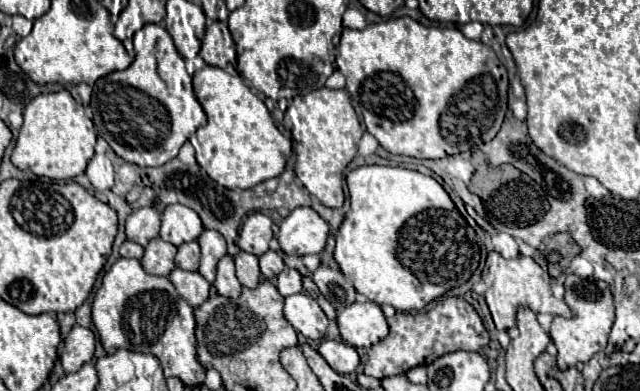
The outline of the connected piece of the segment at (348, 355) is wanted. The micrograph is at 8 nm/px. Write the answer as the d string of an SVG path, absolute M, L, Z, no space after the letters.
M323 341L317 349L323 359L331 365L333 371L339 375L349 375L359 367L359 355L353 345L343 341Z

